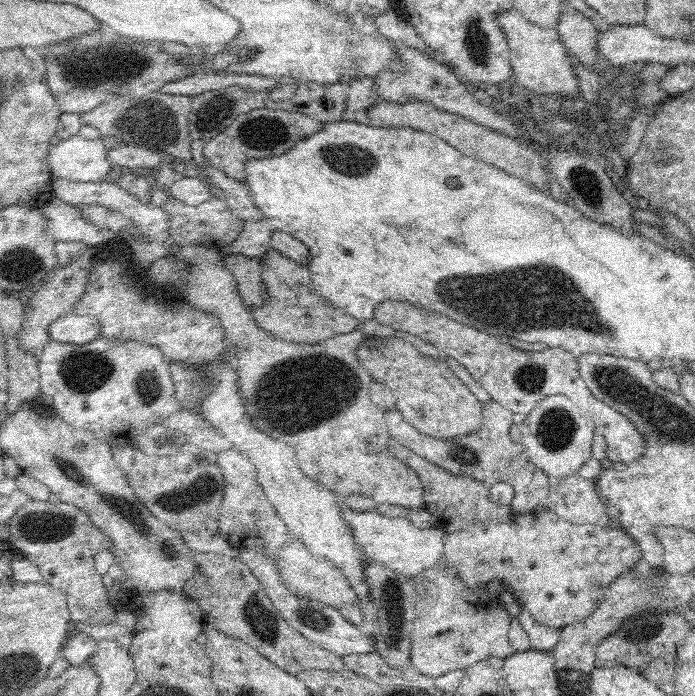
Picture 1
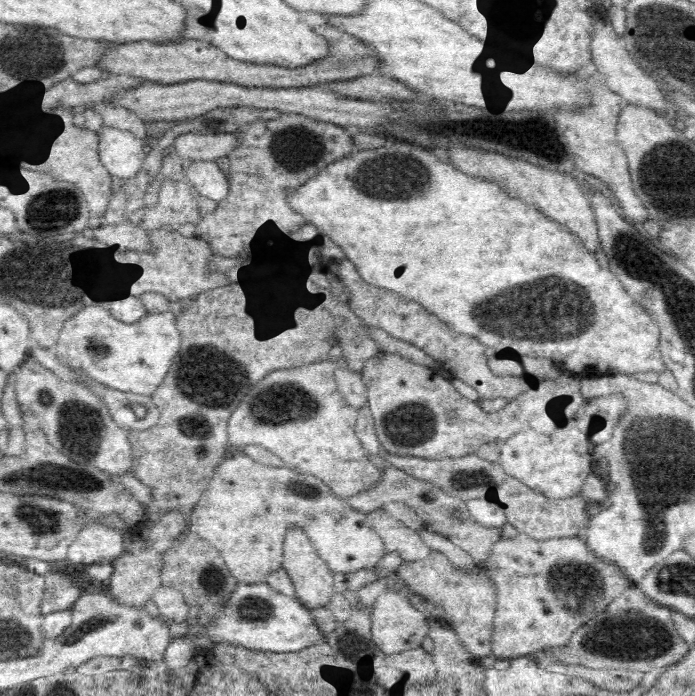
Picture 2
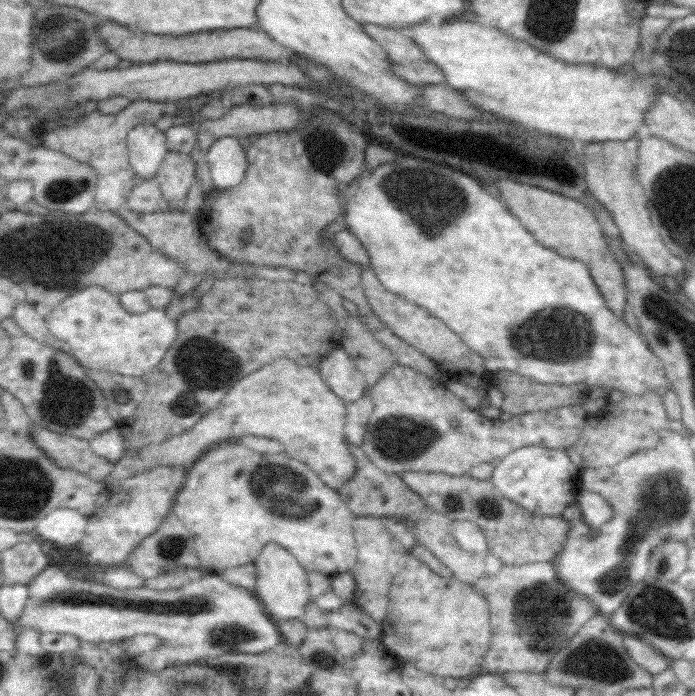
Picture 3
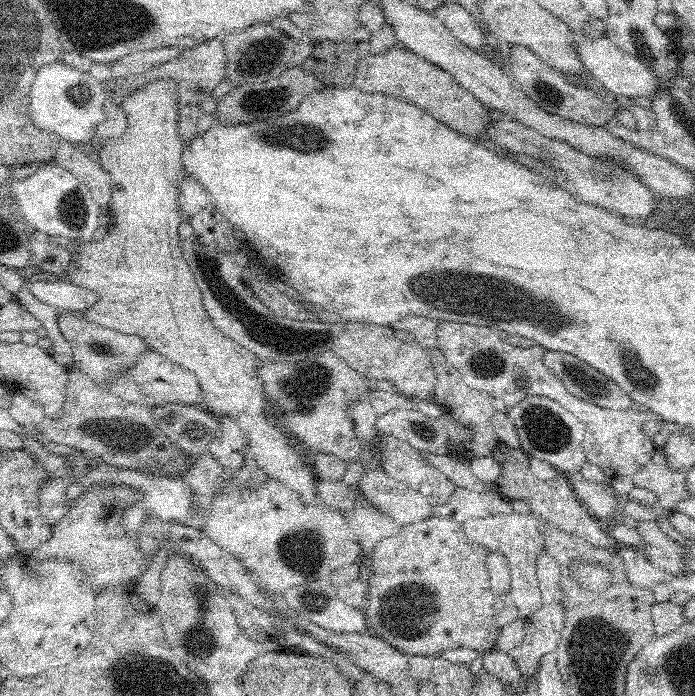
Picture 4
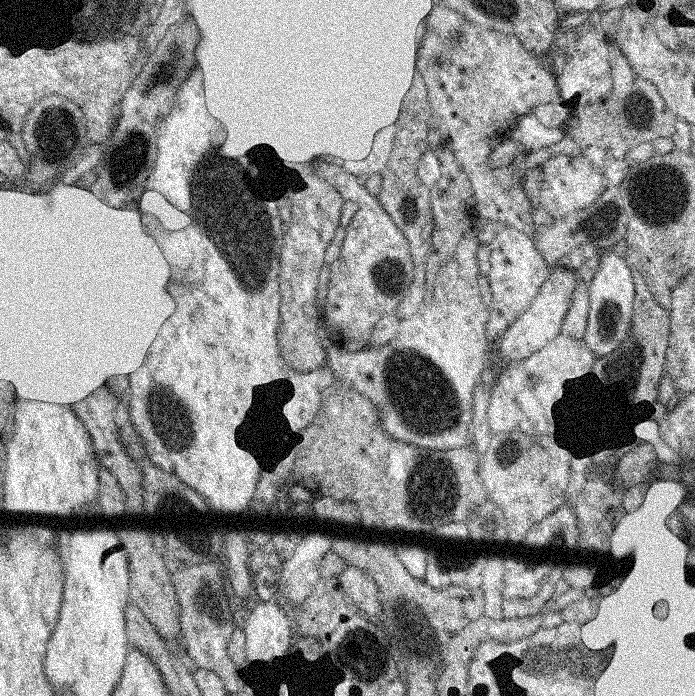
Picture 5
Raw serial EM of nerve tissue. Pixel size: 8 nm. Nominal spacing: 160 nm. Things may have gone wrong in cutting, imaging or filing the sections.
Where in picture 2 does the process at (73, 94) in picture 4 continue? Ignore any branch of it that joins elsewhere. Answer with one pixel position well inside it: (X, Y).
(123, 155)

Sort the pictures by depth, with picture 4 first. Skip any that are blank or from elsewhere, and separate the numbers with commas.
4, 1, 5, 2, 3

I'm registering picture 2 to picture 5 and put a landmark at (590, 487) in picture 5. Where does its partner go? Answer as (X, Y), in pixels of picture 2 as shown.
(139, 519)

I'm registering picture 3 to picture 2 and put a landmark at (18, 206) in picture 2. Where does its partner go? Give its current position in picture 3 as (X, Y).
(28, 184)

